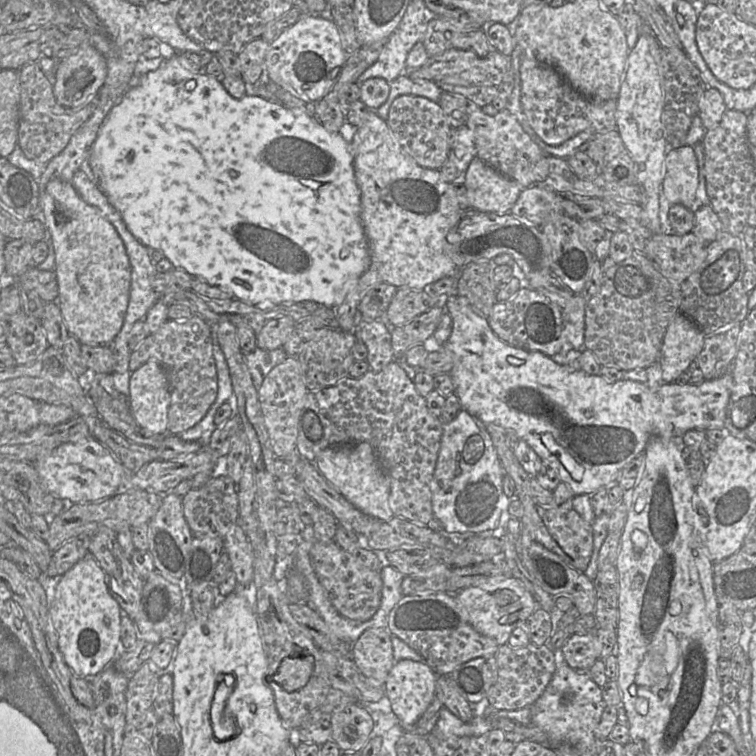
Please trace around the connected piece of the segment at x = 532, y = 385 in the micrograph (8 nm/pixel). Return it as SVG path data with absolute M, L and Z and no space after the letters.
M458 295L449 297L445 309L452 317L452 333L448 341L442 347L453 359L453 368L450 375L453 380L454 393L458 396L462 409L466 410L470 415L484 424L493 423L506 430L513 430L519 439L525 441L530 448L535 451L542 460L542 463L553 469L561 482L564 482L569 486L574 496L583 494L590 495L600 487L617 481L622 469L637 456L644 454L649 441L653 437L680 440L684 433L692 429L705 431L708 429L722 429L724 427L726 407L733 387L733 377L729 372L716 379L705 379L700 384L680 382L648 384L648 382L642 383L625 379L616 382L608 382L600 375L590 375L581 369L573 369L566 365L560 365L551 357L541 352L514 347L503 342L493 332L487 318L475 311L464 297Z

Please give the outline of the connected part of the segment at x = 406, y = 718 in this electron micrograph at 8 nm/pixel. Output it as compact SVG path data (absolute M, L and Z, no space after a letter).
M409 659L394 663L383 686L402 728L414 725L434 700L437 677L425 663Z

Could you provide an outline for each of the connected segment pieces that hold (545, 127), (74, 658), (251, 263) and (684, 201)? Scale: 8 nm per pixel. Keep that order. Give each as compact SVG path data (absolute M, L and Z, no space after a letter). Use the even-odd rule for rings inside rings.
M527 56L522 57L520 74L523 111L530 126L546 144L561 145L584 130L607 133L617 129L617 99L601 104L591 103L573 89L555 68Z
M91 554L61 576L49 615L58 635L59 649L76 675L95 676L113 667L120 652L123 652L121 608L110 593L105 572Z
M176 53L169 59L163 59L161 66L148 72L141 79L134 79L119 105L114 106L102 124L98 136L90 150L89 162L94 172L98 185L106 194L110 203L121 214L130 232L148 249L158 250L169 259L174 269L183 270L193 278L201 279L211 285L226 287L232 291L235 297L249 306L259 309L268 309L284 303L300 303L313 301L329 308L334 307L336 291L343 285L348 276L361 276L368 267L369 248L361 220L359 188L354 168L354 161L350 143L347 143L338 133L328 131L313 115L308 115L298 110L290 109L278 102L265 99L257 95L246 94L240 99L233 98L223 87L221 81L214 76L200 75L186 69L179 61L180 53Z
M681 145L665 156L662 191L670 204L692 208L699 184L699 169L693 147Z

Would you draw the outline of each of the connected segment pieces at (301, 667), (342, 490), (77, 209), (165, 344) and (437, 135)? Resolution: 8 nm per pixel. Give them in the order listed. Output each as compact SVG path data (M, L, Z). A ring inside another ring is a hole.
M312 656L284 658L277 670L278 683L287 692L301 689L310 679L313 664Z
M368 443L327 448L317 455L314 465L335 490L364 514L380 521L395 517L388 502L389 479Z
M59 178L51 179L46 184L44 193L40 195L40 217L45 223L52 239L55 253L54 272L58 285L58 297L56 302L60 308L70 336L74 336L81 344L90 346L109 345L121 330L129 302L131 267L123 239L115 227L113 227L94 207L81 198L71 182L66 182Z
M197 315L186 320L168 319L131 352L129 370L135 371L149 359L157 360L167 374L170 392L167 431L179 435L199 423L217 397L217 372L209 323Z
M398 96L389 108L386 123L404 151L421 167L439 170L447 161L451 126L438 103L420 96Z

